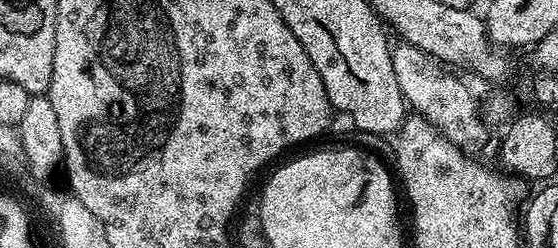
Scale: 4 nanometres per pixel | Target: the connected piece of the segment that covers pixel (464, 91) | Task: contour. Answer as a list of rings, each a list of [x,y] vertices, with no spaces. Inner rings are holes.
[[[399,43],[393,49],[392,55],[396,82],[400,82],[403,98],[417,115],[423,116],[430,124],[442,129],[442,133],[467,154],[474,154],[477,148],[485,146],[486,124],[478,113],[477,98],[470,93],[470,88],[464,81],[457,80],[453,71],[437,63],[427,62],[428,56],[414,45]],[[425,61],[428,64],[422,64]]]

